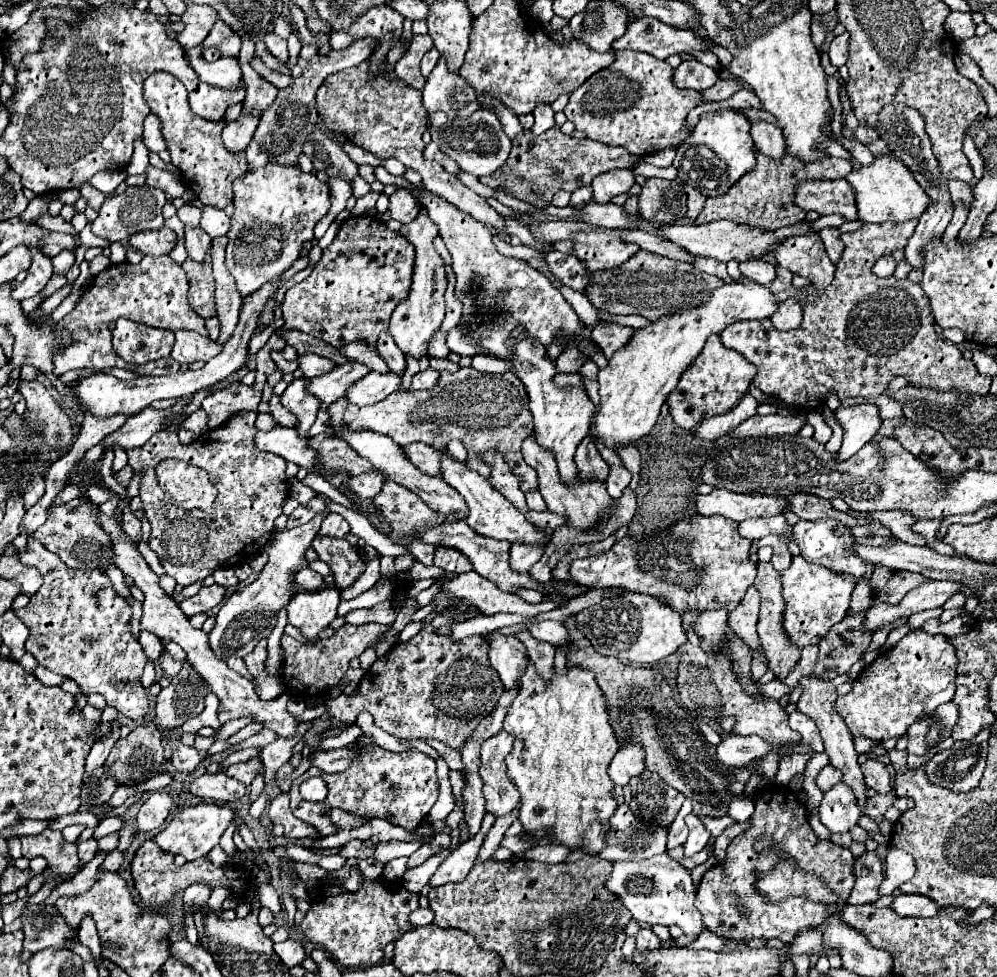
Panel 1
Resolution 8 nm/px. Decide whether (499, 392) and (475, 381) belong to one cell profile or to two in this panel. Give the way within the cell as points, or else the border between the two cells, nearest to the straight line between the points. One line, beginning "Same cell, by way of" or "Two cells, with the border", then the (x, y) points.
Same cell, by way of (489, 383)

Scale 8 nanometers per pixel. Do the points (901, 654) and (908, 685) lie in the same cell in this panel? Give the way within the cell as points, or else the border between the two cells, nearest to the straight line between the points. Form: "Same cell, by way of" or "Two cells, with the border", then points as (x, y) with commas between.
Same cell, by way of (900, 668)

